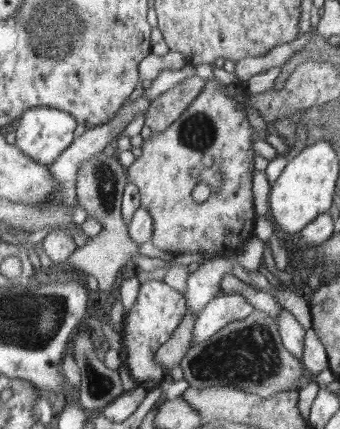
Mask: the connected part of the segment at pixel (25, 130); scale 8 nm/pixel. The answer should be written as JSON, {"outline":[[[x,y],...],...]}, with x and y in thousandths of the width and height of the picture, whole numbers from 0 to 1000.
{"outline":[[[100,247],[100,252],[65,266],[47,287],[47,340],[91,364],[97,373],[129,385],[159,380],[188,347],[212,333],[224,301],[224,277],[200,261],[141,247]]]}

